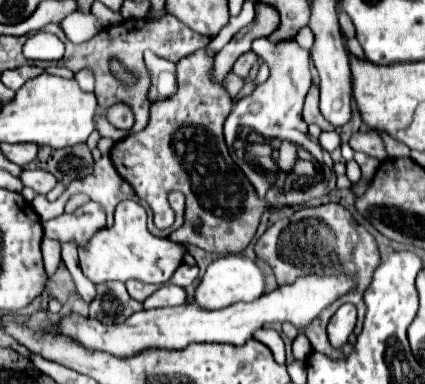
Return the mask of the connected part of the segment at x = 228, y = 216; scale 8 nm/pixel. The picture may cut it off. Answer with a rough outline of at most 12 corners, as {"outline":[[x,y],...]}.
{"outline":[[205,48],[111,160],[137,196],[185,194],[173,242],[251,244],[269,210],[227,152]]}

